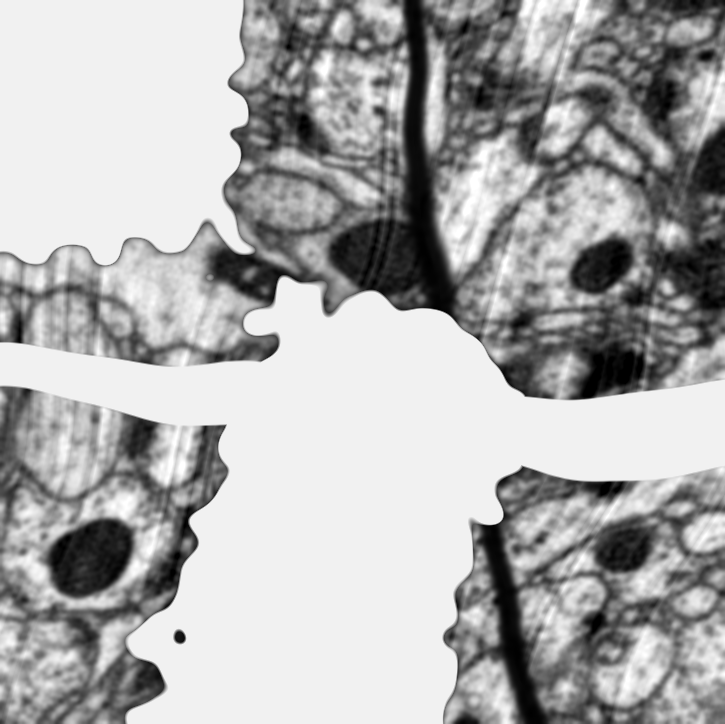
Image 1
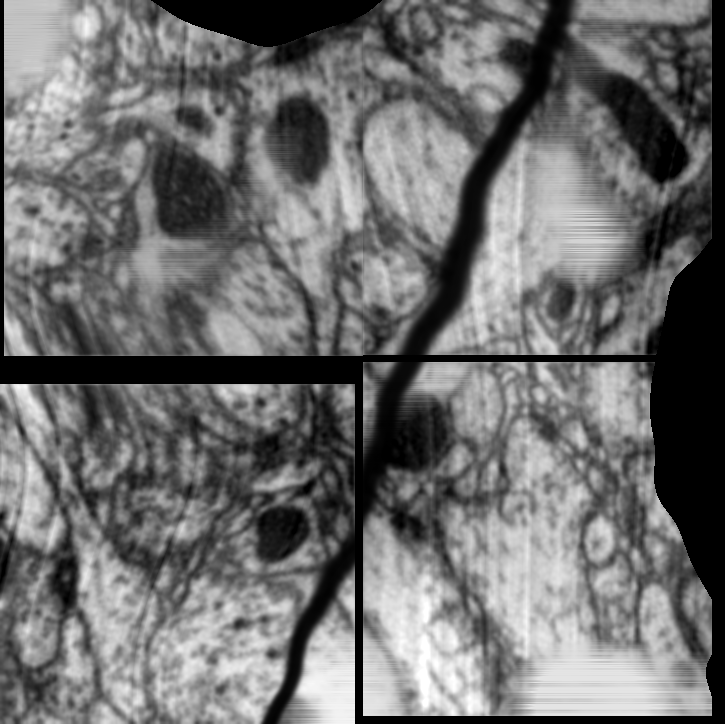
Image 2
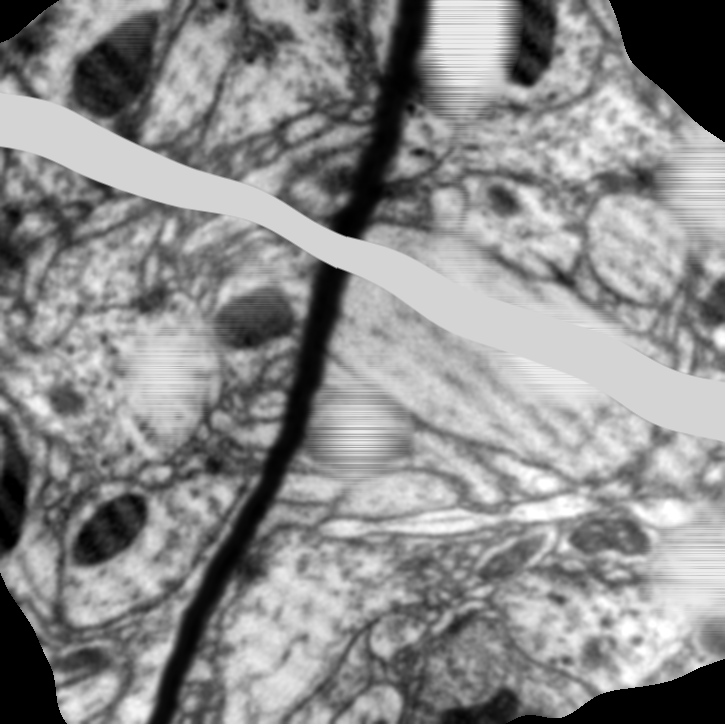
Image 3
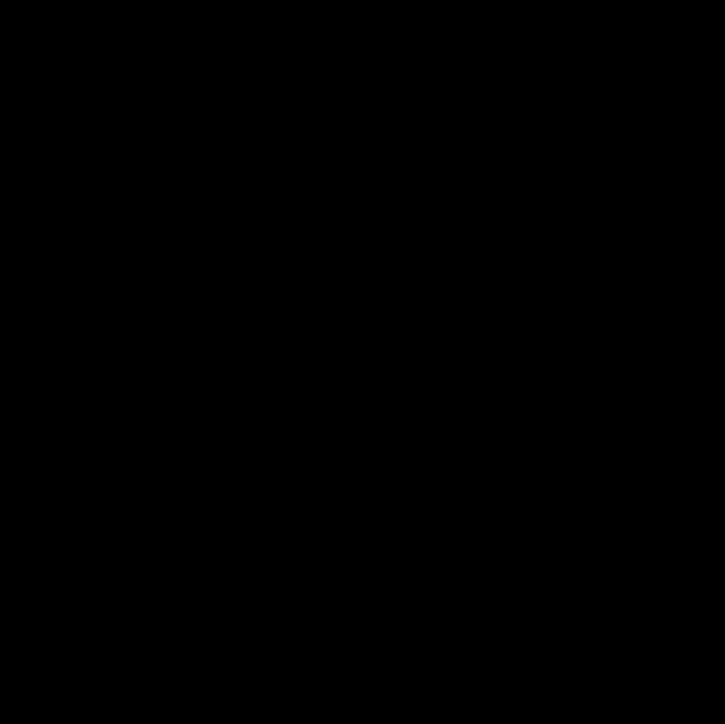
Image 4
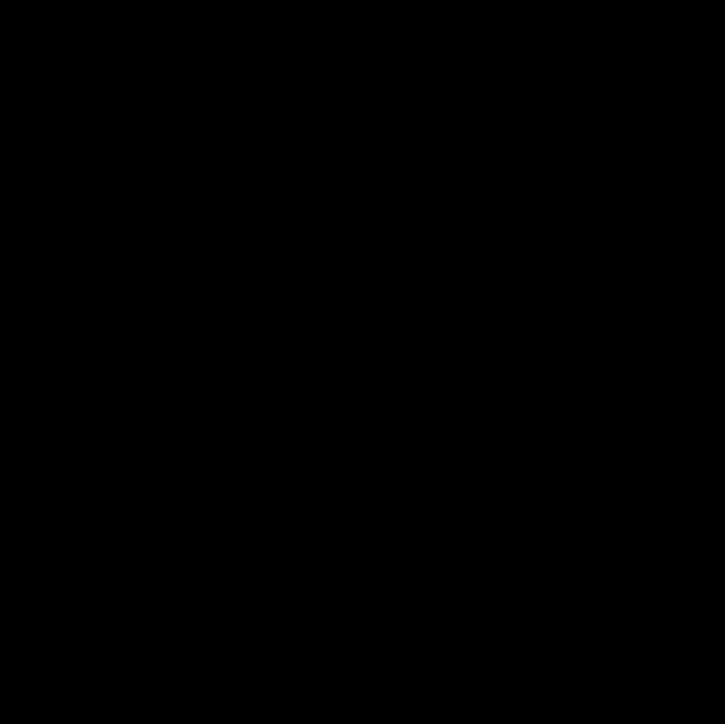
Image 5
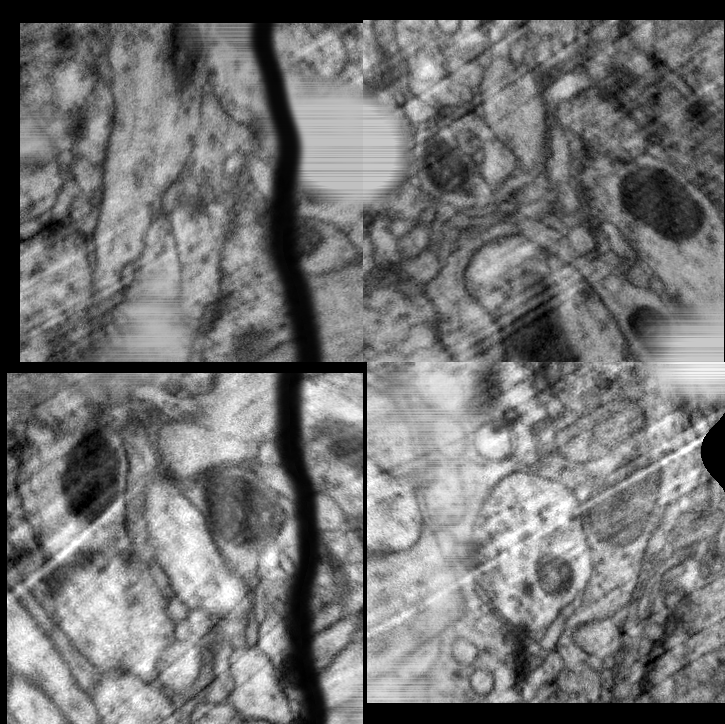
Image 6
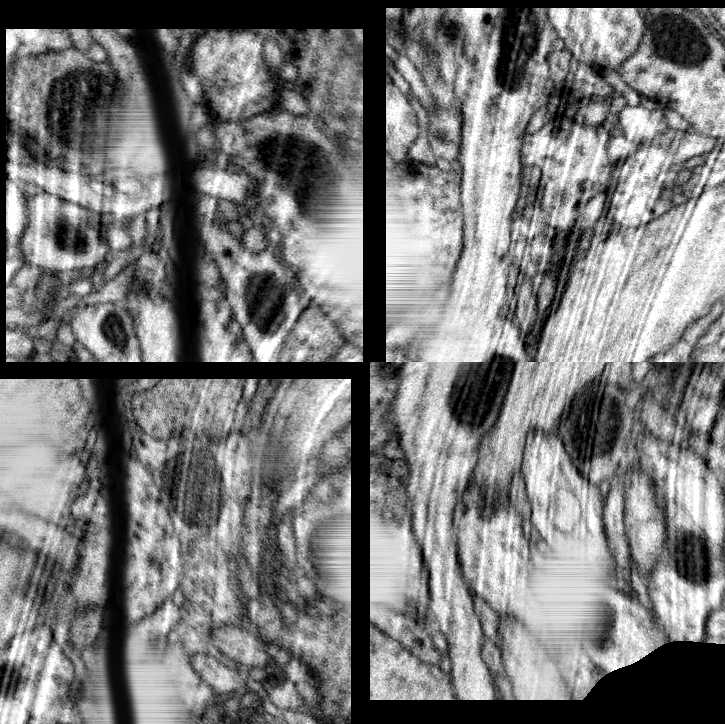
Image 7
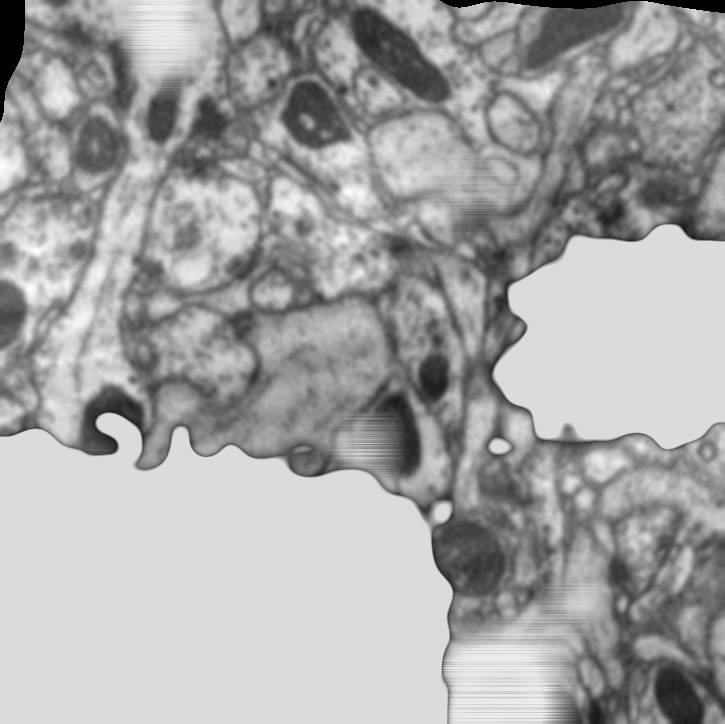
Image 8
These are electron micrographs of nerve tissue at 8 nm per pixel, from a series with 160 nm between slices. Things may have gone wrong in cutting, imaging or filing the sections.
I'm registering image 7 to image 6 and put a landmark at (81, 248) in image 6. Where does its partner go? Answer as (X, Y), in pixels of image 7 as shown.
(453, 190)

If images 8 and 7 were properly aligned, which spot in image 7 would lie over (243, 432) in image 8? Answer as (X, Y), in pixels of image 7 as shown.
(603, 341)

